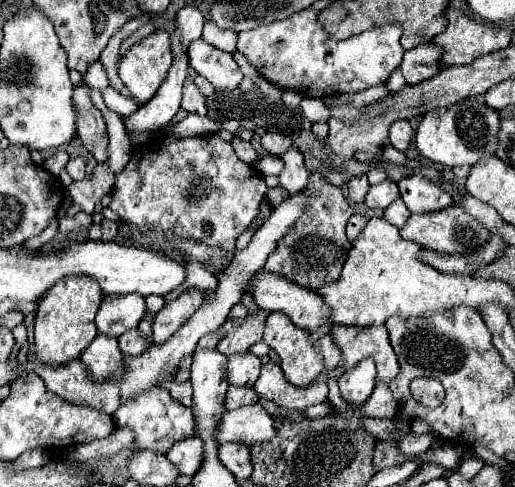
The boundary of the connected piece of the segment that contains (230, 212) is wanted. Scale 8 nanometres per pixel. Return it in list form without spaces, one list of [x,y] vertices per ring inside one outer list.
[[[218,134],[192,138],[162,136],[158,142],[144,144],[134,150],[126,168],[116,174],[110,208],[120,216],[122,222],[132,224],[140,230],[170,230],[180,238],[198,238],[212,248],[234,252],[236,238],[244,232],[244,228],[252,224],[254,218],[258,218],[260,202],[264,200],[266,190],[268,188],[262,176],[254,168],[244,164],[232,150],[232,144],[222,140]]]

